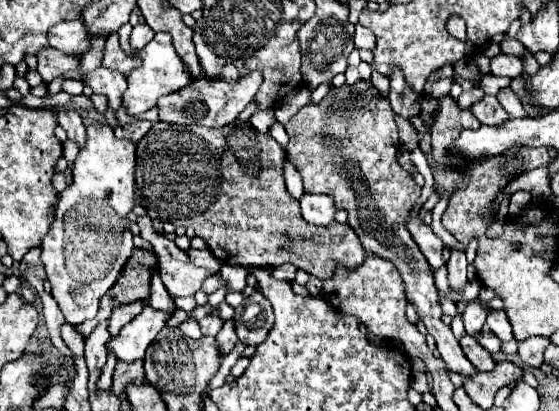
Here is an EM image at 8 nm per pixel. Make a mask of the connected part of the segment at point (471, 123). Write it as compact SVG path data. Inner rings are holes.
M446 96L438 102L438 112L434 116L434 124L430 128L432 132L432 154L436 164L442 164L444 168L458 168L458 160L446 156L446 148L454 144L454 140L460 136L462 130L478 130L478 120L472 112L460 110L456 100Z

